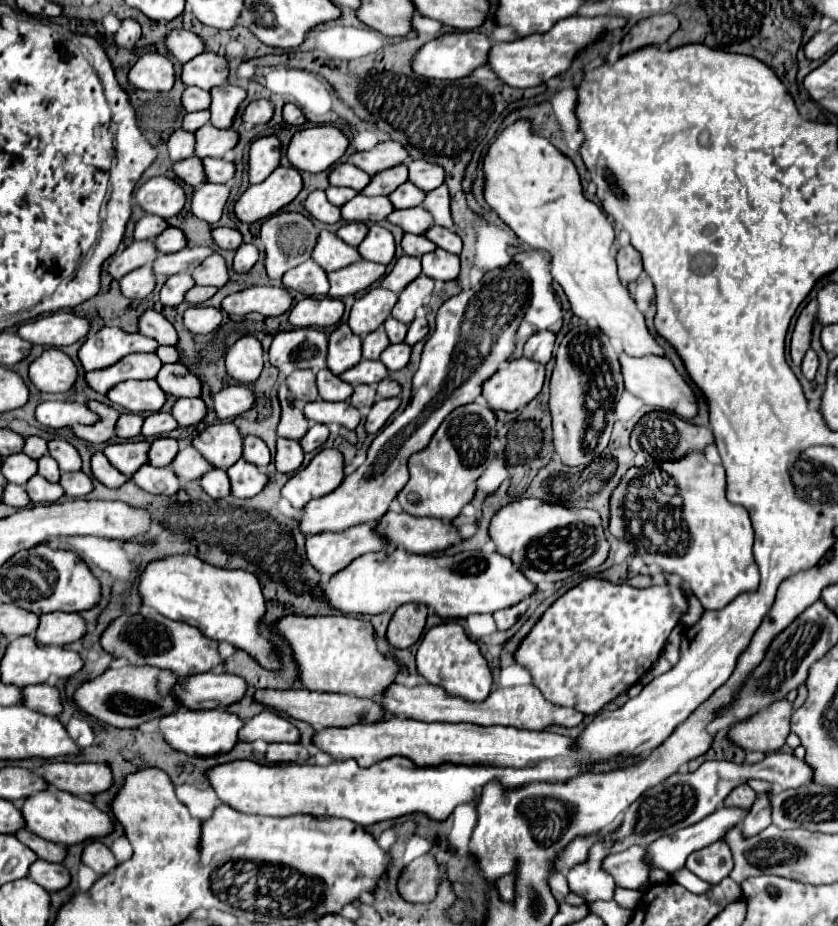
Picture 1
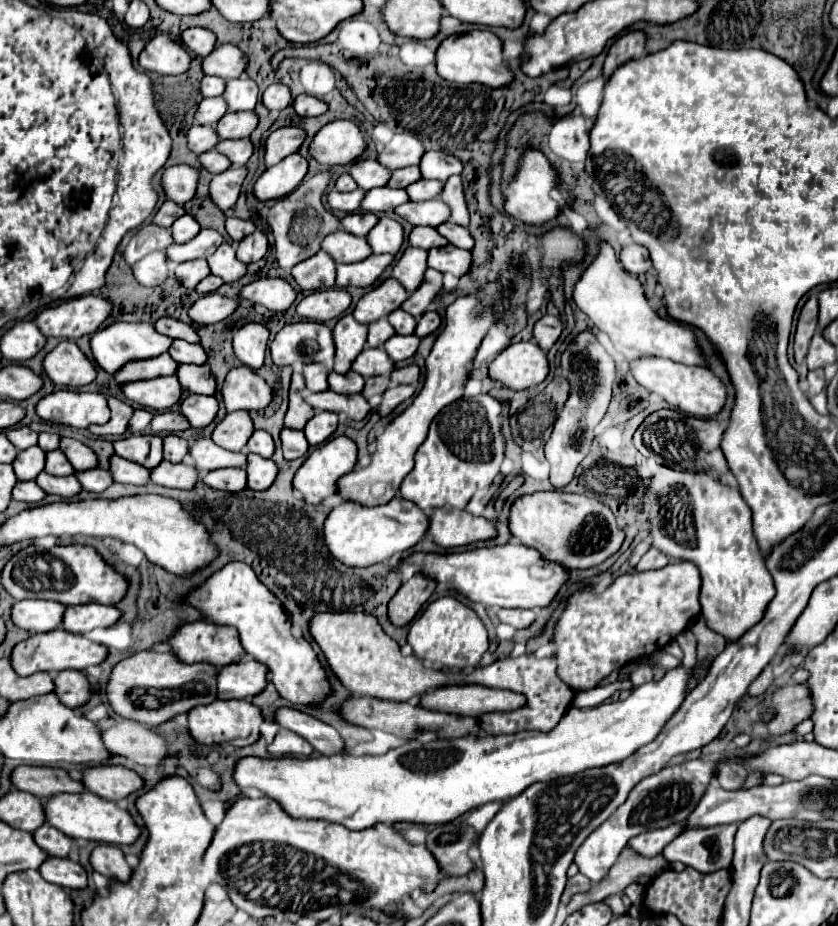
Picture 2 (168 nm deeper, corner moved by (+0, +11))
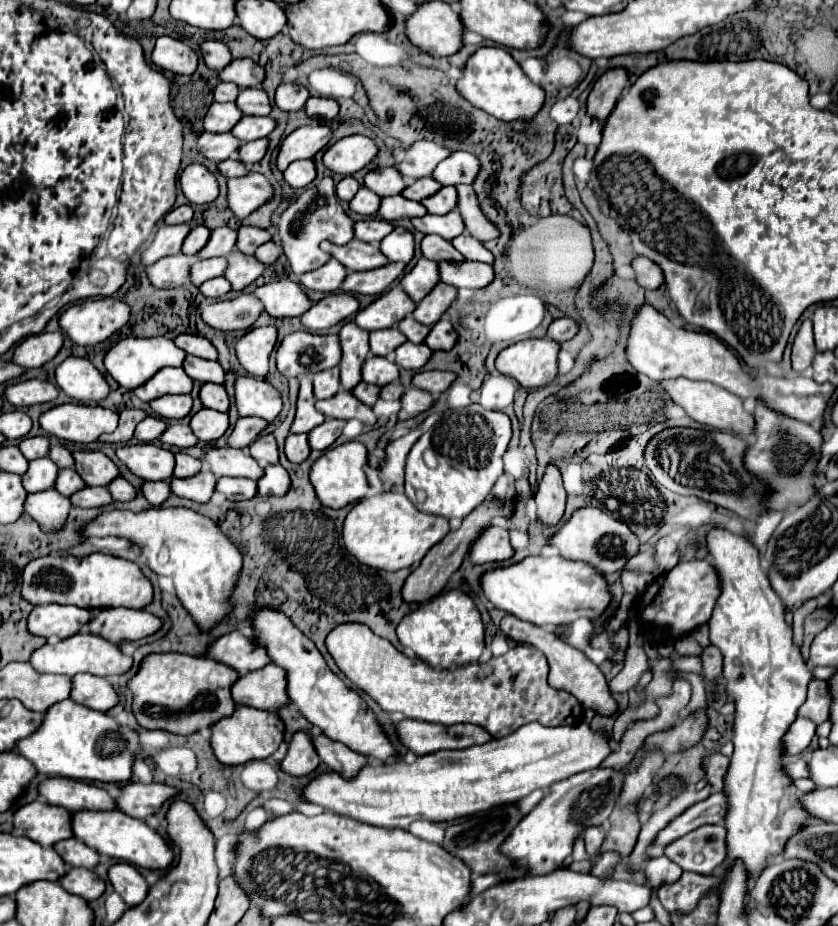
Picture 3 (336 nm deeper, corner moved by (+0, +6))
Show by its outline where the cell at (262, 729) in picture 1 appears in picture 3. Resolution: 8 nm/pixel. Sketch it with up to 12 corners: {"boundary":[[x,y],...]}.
{"boundary":[[326,735],[314,737],[322,763],[342,777],[354,777],[364,755]]}

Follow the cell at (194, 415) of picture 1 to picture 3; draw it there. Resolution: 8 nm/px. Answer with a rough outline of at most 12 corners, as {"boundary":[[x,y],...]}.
{"boundary":[[198,411],[192,421],[192,433],[212,443],[228,429],[228,415]]}

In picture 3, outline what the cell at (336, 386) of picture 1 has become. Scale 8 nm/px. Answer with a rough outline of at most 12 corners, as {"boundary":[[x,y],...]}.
{"boundary":[[358,383],[354,395],[372,407],[380,395],[380,387]]}

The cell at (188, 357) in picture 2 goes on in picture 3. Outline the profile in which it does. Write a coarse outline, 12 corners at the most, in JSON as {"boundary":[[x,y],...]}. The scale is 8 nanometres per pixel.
{"boundary":[[188,355],[182,367],[194,381],[224,385],[216,361]]}

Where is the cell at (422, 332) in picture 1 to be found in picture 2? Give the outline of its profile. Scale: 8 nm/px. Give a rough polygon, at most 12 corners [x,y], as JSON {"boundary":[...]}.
{"boundary":[[426,310],[414,334],[424,338],[440,326],[440,316]]}

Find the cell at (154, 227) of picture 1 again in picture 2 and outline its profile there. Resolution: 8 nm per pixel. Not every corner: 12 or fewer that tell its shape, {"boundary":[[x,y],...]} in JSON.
{"boundary":[[166,200],[152,222],[170,228],[182,214],[182,206]]}

